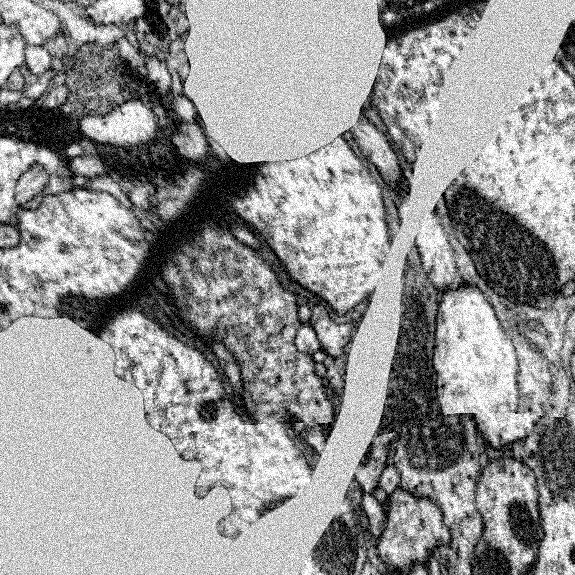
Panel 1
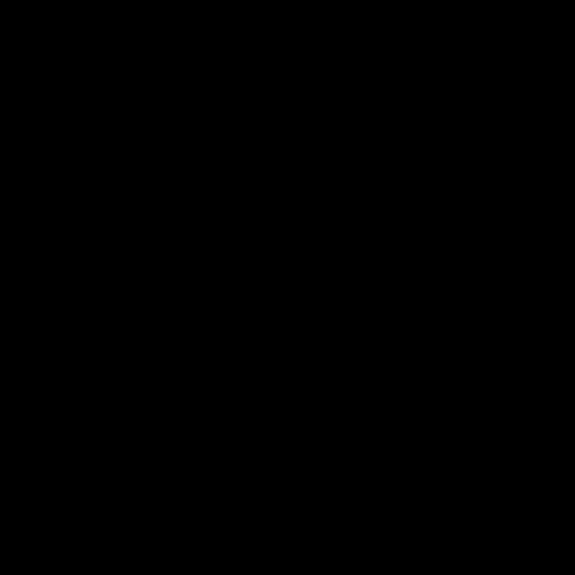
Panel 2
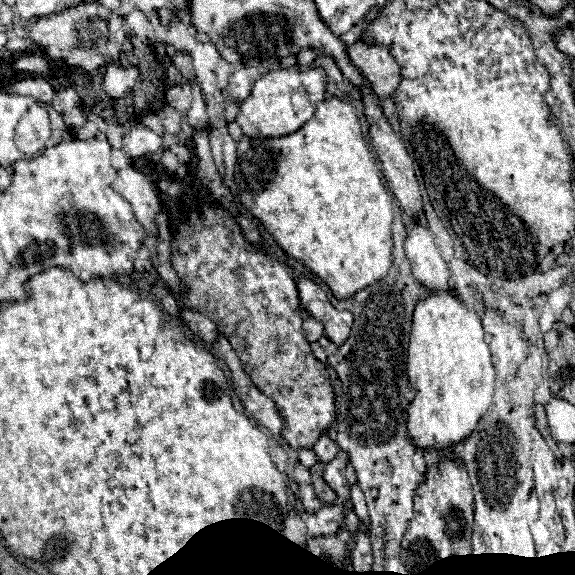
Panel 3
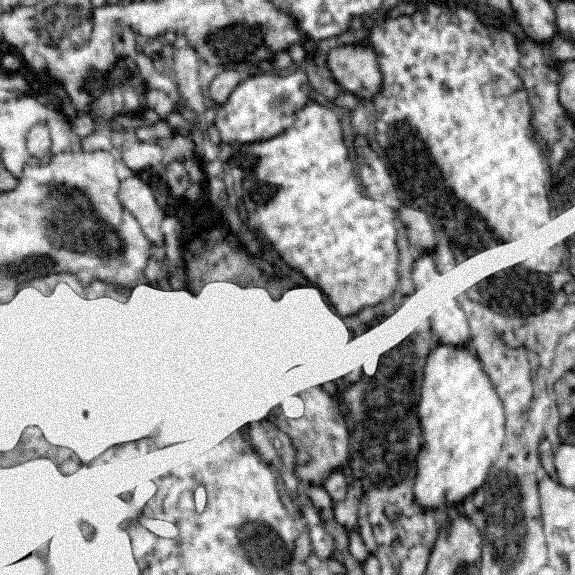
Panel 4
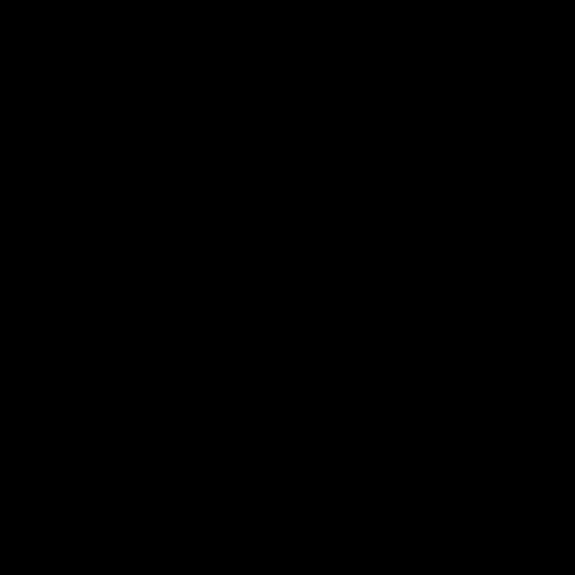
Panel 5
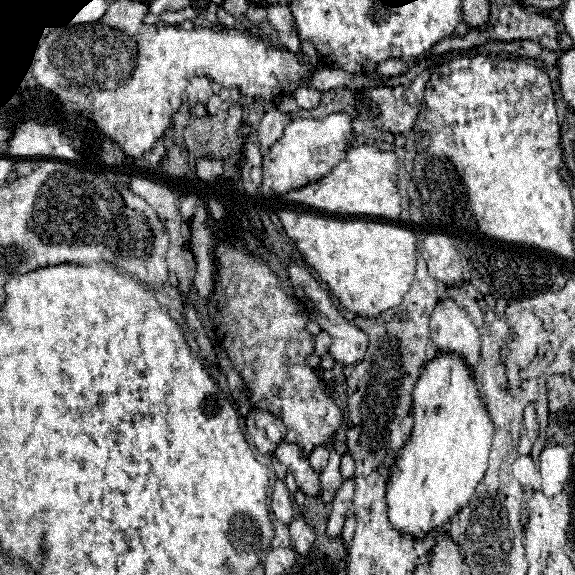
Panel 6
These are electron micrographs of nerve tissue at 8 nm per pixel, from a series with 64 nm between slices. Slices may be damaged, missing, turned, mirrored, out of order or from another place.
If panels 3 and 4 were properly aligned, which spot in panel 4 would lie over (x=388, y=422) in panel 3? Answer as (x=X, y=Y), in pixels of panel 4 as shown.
(x=400, y=469)

